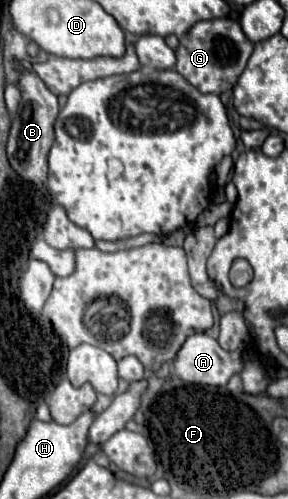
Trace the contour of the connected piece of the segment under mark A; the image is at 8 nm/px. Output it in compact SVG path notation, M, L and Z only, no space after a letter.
M193 334L183 342L183 348L179 348L175 360L171 362L171 374L175 378L181 378L185 382L193 382L193 384L203 384L203 386L225 386L229 382L229 378L235 372L241 372L245 362L245 356L241 350L237 352L227 352L223 350L217 340L213 340L207 334Z

